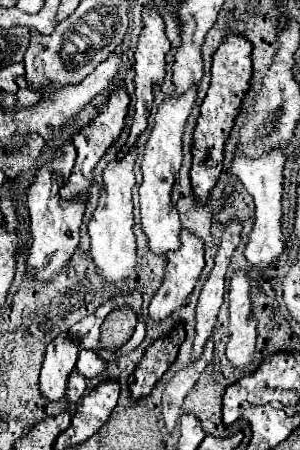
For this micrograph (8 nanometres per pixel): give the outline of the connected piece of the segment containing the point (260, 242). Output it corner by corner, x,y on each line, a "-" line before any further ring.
238,145
236,157
232,161
232,173
242,181
242,185
248,185
248,193
254,197
256,203
256,221
248,239
248,245
244,249
246,261
256,267
260,273
270,267
282,253
284,253
284,235
282,235
282,169
284,169
284,153
280,151
268,151
258,159
246,159
242,157
242,149

